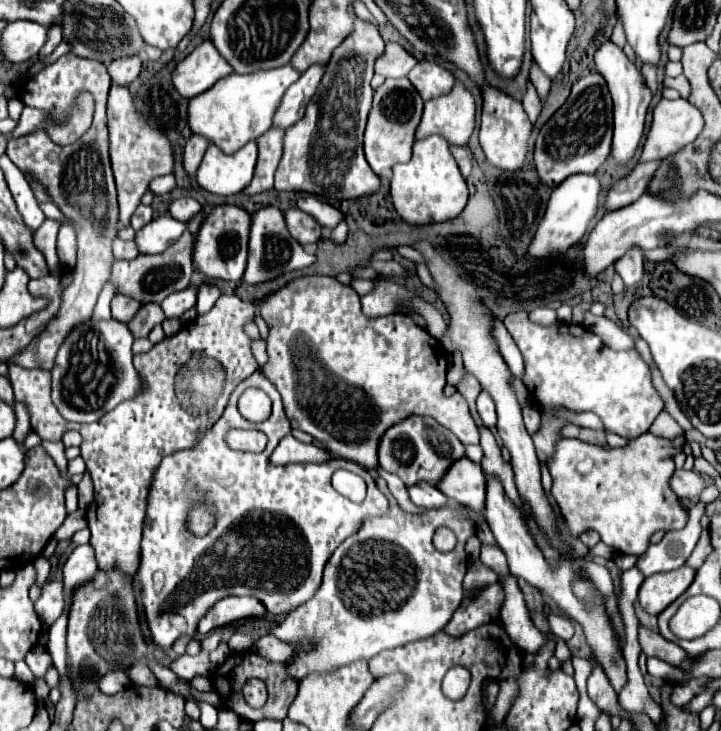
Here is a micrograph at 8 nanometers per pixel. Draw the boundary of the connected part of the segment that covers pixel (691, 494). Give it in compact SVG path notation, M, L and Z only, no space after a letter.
M675 469L671 475L671 489L683 497L683 499L695 499L701 495L705 483L699 473L695 471L685 471L685 469Z

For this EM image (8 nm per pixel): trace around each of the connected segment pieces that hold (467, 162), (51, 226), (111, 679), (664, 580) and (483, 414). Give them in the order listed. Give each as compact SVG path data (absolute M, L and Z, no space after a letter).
M451 147L451 153L459 165L459 171L463 177L467 177L471 173L471 153L467 147Z
M46 218L34 234L35 246L43 253L52 275L59 275L63 269L63 264L60 262L56 250L60 225L59 221Z
M111 671L111 673L107 673L107 677L103 677L99 681L99 689L107 695L113 695L113 693L123 691L129 683L131 681L129 681L129 675L125 671Z
M683 565L675 571L651 575L641 583L637 599L647 613L659 615L681 593L685 593L685 589L693 583L693 577L695 577L695 569L691 569L687 565Z
M481 391L479 397L477 397L477 413L481 417L481 421L493 429L495 423L497 423L497 413L495 413L495 403L491 399L491 395L487 391Z

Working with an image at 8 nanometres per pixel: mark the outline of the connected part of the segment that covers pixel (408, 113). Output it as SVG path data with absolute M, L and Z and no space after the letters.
M387 79L373 99L373 109L369 113L365 129L365 157L377 175L383 175L397 163L407 163L411 159L411 147L415 143L415 129L423 113L423 99L409 79Z

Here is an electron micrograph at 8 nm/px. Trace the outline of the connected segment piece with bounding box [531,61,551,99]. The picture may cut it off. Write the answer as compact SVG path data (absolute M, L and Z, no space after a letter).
M533 61L533 65L531 65L531 81L533 81L533 85L537 87L539 97L545 99L545 95L547 95L547 91L549 91L549 85L551 85L551 79L539 69L539 65L537 65L535 61Z

